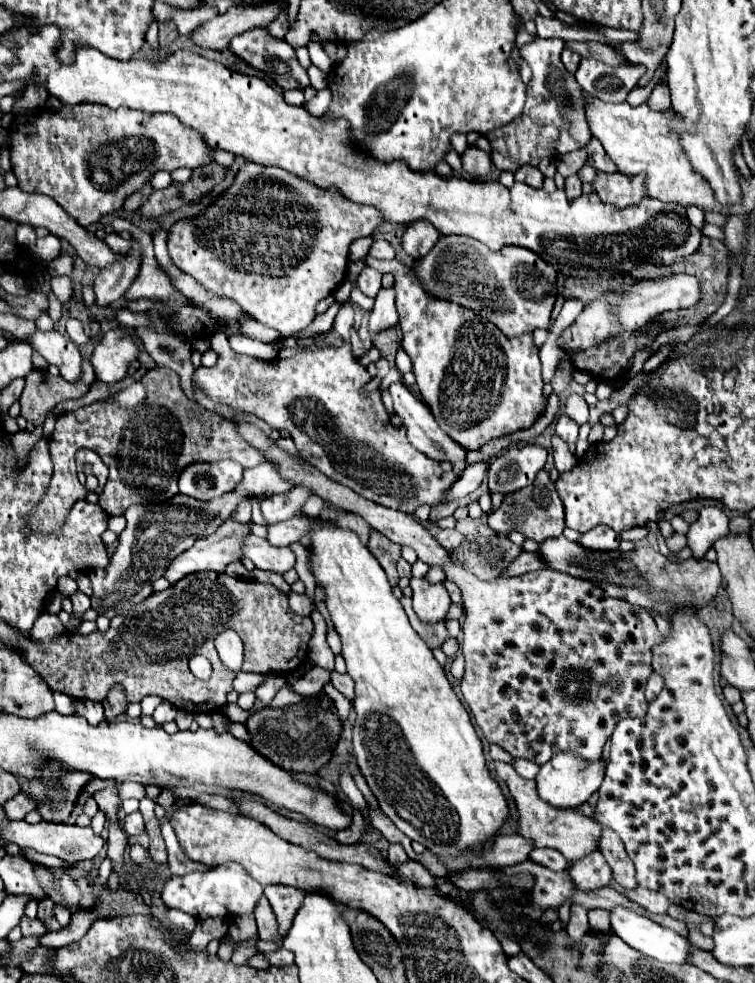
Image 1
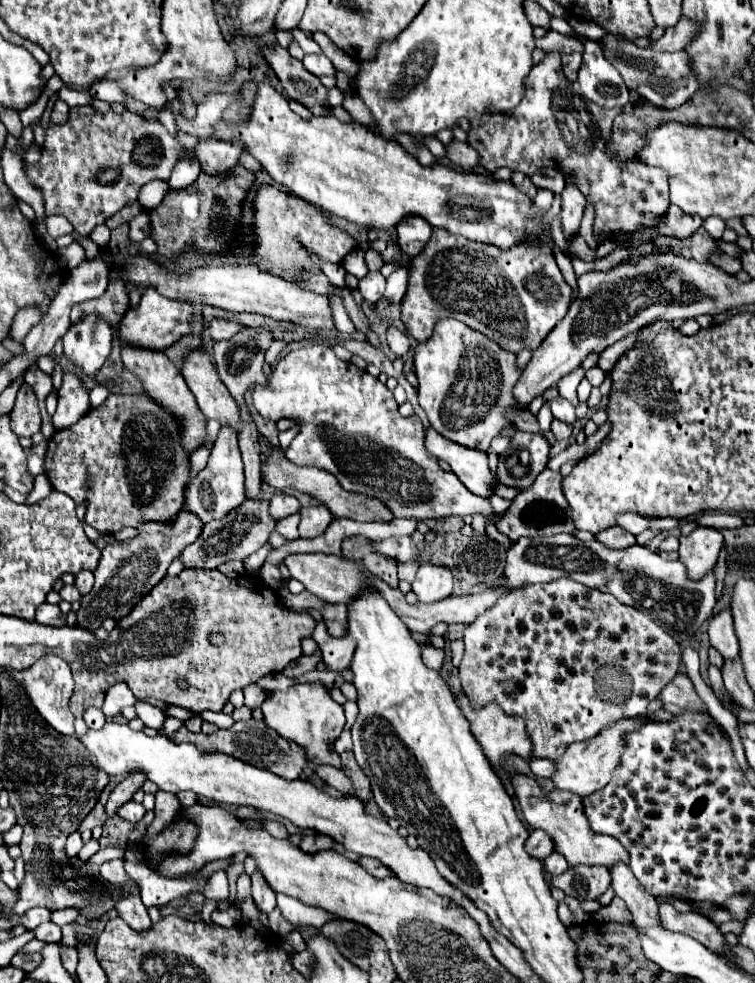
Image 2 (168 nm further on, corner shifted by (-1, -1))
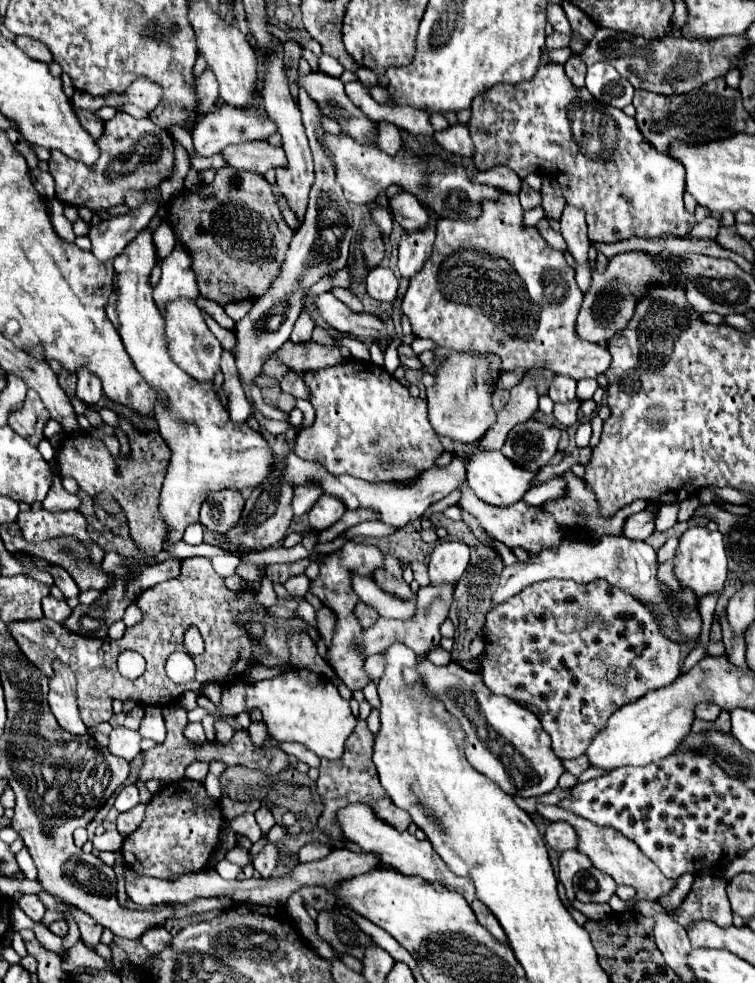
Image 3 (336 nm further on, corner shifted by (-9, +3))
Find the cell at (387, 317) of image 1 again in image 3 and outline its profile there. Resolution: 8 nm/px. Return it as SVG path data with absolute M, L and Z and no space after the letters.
M430 210L430 226L424 232L414 232L414 234L404 234L400 240L400 256L398 256L398 270L400 276L410 280L416 276L430 258L434 236L436 236L436 220L438 216Z

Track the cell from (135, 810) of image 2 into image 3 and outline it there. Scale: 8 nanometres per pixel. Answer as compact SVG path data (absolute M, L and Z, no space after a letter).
M128 784L120 790L120 794L116 796L116 810L118 812L126 812L130 808L134 808L136 804L140 804L140 794L138 794L138 786L136 784Z

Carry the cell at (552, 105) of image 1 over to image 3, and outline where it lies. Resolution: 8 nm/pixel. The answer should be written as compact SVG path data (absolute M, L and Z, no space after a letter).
M554 62L540 64L536 76L530 82L524 82L524 84L516 84L516 86L514 84L496 84L494 88L490 88L490 92L486 92L482 96L476 96L470 110L472 110L472 118L468 122L468 130L470 130L470 136L474 140L474 148L476 148L476 152L474 152L474 164L476 164L476 168L478 170L490 170L490 168L494 168L498 164L504 164L504 166L512 168L520 178L526 178L530 172L534 172L534 174L558 180L558 184L564 190L564 198L568 200L568 204L586 210L588 236L590 236L592 242L614 244L614 242L620 242L620 240L628 240L632 236L638 236L638 238L658 238L662 234L684 236L686 232L690 232L694 228L694 216L684 210L684 202L682 202L682 194L684 194L684 186L686 186L682 164L678 164L674 158L670 158L670 156L666 156L662 152L656 152L644 140L644 136L640 134L634 118L626 116L618 108L598 104L598 100L594 100L594 96L586 88L574 88L574 84L570 84L570 78L566 76L562 64L554 64Z

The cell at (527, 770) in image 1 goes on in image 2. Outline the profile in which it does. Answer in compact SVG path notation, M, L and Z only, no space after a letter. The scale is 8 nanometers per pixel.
M534 758L530 762L530 768L532 768L532 774L542 776L542 778L550 778L554 774L554 770L556 770L556 764L554 764L554 760L550 762L550 760L538 760L538 758Z

